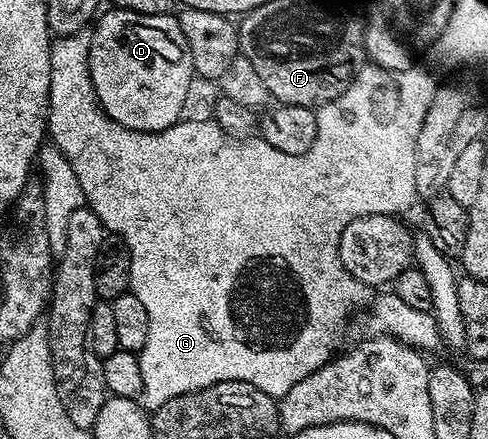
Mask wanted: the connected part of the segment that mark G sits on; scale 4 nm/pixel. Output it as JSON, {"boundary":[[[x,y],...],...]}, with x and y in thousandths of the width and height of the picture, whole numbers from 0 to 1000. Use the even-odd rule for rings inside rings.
{"boundary":[[[174,64],[152,73],[150,77],[121,80],[107,98],[102,114],[102,200],[98,210],[98,294],[96,303],[105,326],[117,335],[121,346],[137,360],[148,378],[148,387],[164,415],[168,437],[172,442],[174,462],[180,474],[195,483],[215,522],[236,540],[250,542],[254,558],[266,583],[266,638],[262,640],[264,667],[283,674],[283,683],[291,683],[291,695],[299,702],[299,720],[307,720],[307,765],[299,765],[299,784],[303,788],[303,806],[311,806],[311,843],[369,843],[369,852],[377,852],[377,895],[398,893],[422,884],[430,875],[447,875],[449,870],[469,870],[471,866],[488,866],[504,875],[520,875],[520,884],[529,884],[537,893],[545,893],[561,909],[576,909],[586,893],[594,893],[594,884],[602,884],[602,875],[611,875],[611,866],[619,866],[627,856],[635,856],[635,847],[643,847],[652,838],[660,838],[672,825],[680,822],[684,809],[699,795],[697,788],[697,749],[705,743],[705,731],[713,724],[713,706],[721,706],[746,679],[750,654],[730,642],[703,608],[701,592],[695,590],[695,540],[701,538],[703,522],[709,519],[719,503],[734,494],[750,494],[760,487],[793,487],[809,490],[811,478],[828,478],[844,458],[855,458],[848,419],[848,355],[850,321],[857,317],[857,301],[865,287],[865,278],[873,267],[875,248],[881,246],[883,221],[846,219],[836,232],[744,232],[736,219],[725,223],[695,221],[676,228],[664,241],[648,251],[648,308],[643,310],[643,328],[635,328],[635,337],[623,351],[611,355],[586,355],[578,346],[570,346],[561,337],[553,337],[553,328],[545,328],[537,319],[486,319],[482,312],[469,310],[443,282],[441,276],[414,280],[381,280],[365,276],[348,292],[328,296],[324,303],[283,301],[275,294],[262,294],[254,285],[242,282],[238,276],[225,273],[213,251],[207,246],[197,212],[191,205],[191,185],[184,182],[180,118],[182,91],[189,89],[186,66]]]}

